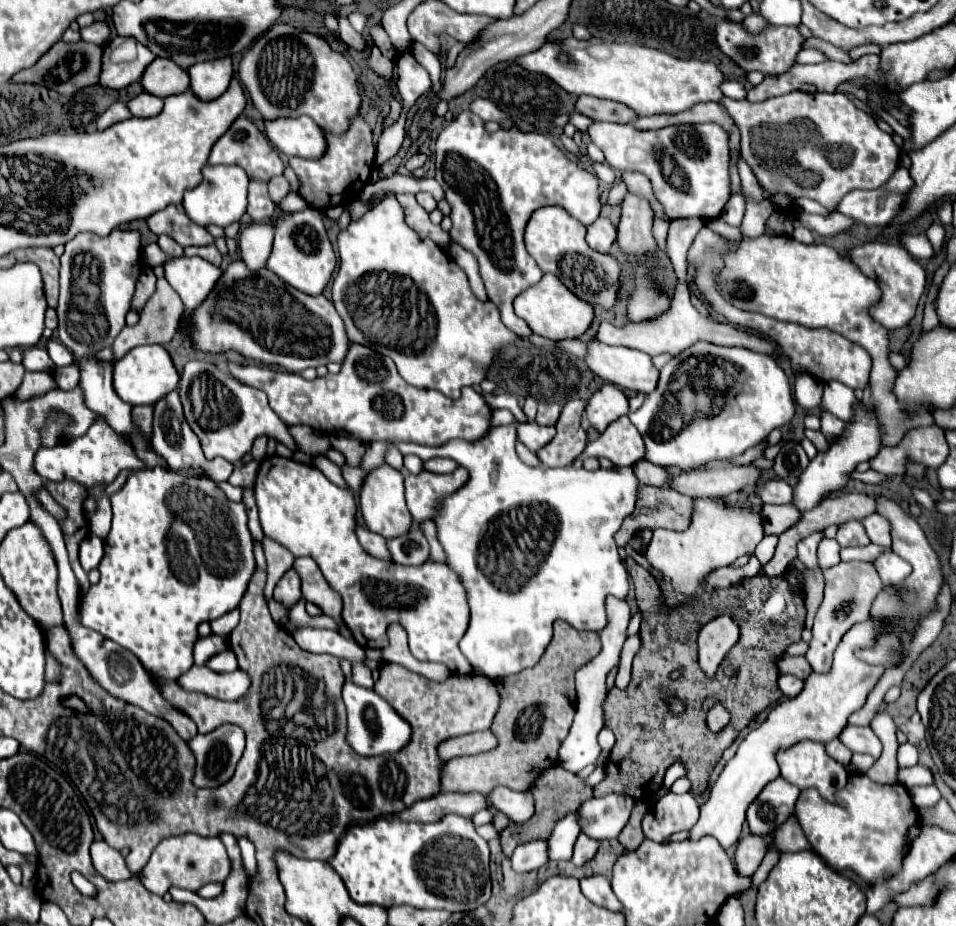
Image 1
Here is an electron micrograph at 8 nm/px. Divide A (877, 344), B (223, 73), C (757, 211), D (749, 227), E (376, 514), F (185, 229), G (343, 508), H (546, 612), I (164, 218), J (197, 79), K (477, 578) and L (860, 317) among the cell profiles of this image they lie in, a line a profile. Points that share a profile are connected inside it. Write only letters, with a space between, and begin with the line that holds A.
A L
B J
C D
E
F I
G
H K

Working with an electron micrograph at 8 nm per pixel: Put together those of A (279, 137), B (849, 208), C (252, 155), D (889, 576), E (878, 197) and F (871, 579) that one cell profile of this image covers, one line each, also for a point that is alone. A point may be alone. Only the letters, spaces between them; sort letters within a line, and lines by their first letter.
A
B E
C
D
F

